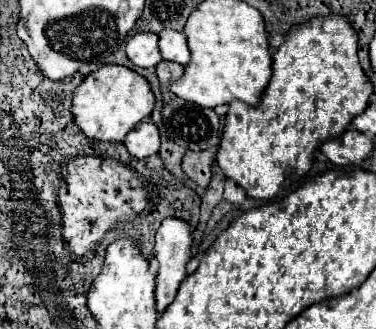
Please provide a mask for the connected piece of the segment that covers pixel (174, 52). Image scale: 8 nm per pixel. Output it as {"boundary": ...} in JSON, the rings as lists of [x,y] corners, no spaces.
{"boundary":[[[166,30],[166,32],[160,32],[158,36],[160,36],[160,52],[164,60],[172,60],[178,64],[190,62],[190,48],[184,32]]]}

